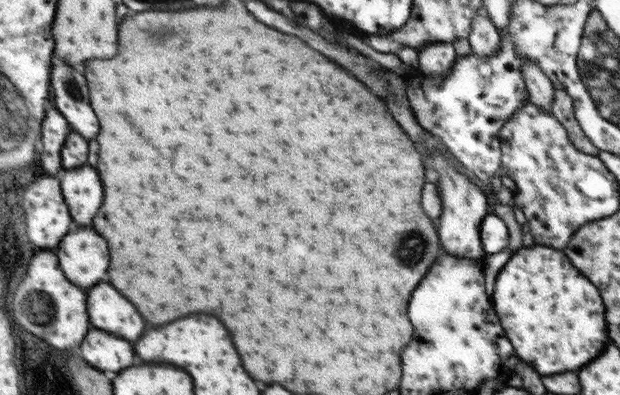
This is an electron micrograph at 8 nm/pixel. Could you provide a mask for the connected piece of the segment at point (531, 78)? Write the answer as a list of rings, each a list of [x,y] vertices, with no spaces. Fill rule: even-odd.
[[[522,58],[520,68],[527,86],[527,96],[541,111],[551,113],[551,107],[555,98],[555,88],[547,75],[532,62],[530,58]]]

